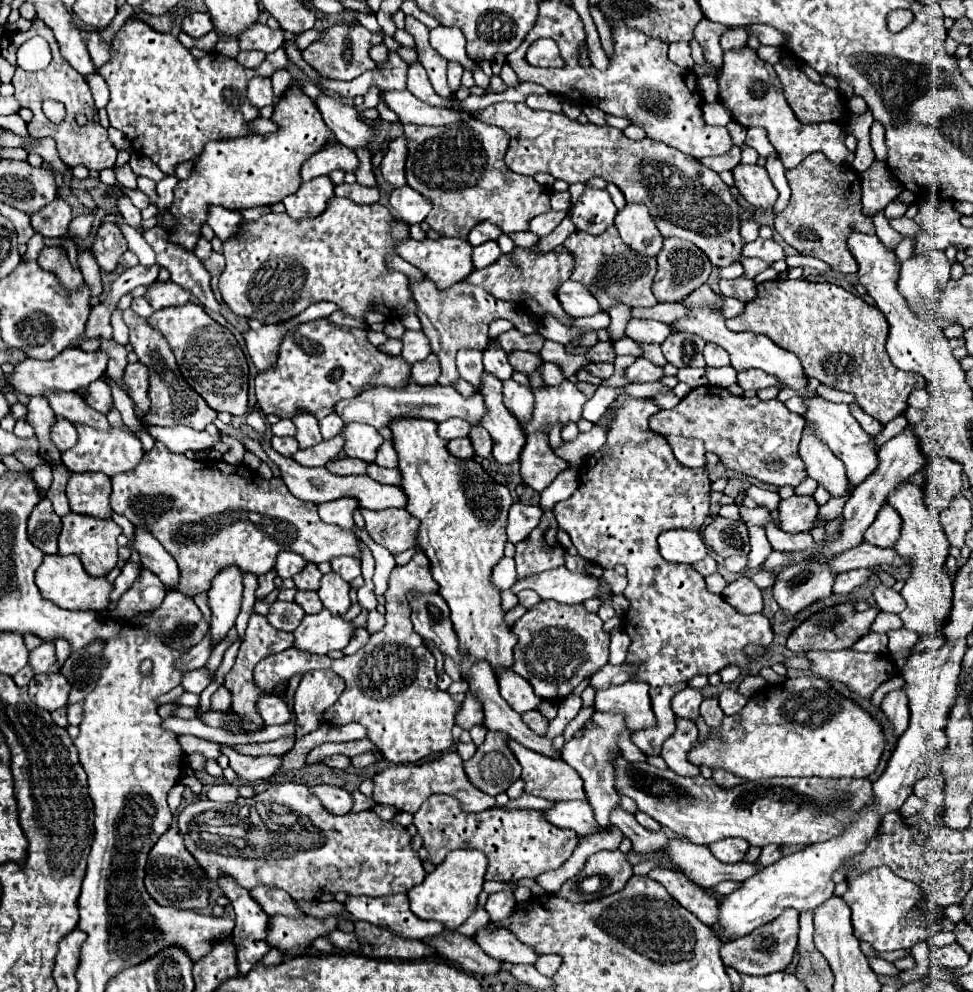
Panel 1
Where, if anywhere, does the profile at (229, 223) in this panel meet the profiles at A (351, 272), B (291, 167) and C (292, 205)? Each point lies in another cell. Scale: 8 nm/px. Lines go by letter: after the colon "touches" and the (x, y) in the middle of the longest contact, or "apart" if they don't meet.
A: touches (237, 233)
B: touches (222, 207)
C: apart

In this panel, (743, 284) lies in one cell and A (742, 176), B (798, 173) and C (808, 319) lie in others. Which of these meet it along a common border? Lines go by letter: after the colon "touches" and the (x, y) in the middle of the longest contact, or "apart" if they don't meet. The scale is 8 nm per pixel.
A: apart
B: apart
C: touches (754, 296)

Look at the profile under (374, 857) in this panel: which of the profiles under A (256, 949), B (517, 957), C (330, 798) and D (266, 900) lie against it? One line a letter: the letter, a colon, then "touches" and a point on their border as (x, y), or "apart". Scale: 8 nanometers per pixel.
A: touches (234, 881)
B: apart
C: touches (325, 807)
D: touches (276, 887)

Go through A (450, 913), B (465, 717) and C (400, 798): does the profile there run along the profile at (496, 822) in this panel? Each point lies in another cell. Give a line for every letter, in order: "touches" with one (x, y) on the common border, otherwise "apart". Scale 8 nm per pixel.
A: touches (468, 849)
B: apart
C: touches (458, 803)

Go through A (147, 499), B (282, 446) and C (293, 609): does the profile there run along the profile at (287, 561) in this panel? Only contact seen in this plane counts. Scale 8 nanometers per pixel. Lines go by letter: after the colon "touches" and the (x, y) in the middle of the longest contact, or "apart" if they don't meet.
A: touches (292, 551)
B: apart
C: apart

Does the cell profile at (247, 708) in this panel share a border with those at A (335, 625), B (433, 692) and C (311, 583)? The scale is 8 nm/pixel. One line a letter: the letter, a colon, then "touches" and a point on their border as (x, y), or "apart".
A: touches (294, 639)
B: touches (261, 661)
C: apart

